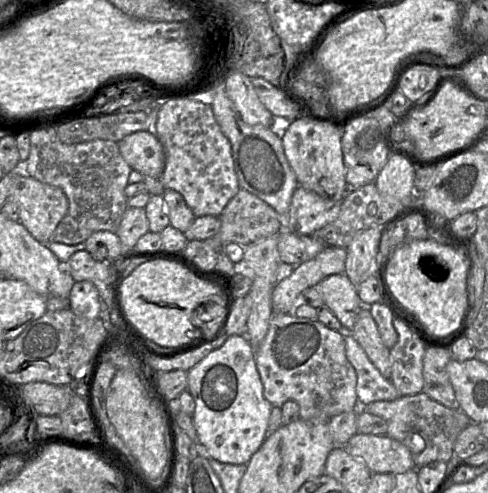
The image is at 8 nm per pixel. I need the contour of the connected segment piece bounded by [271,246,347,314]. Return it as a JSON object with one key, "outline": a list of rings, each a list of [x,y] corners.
{"outline":[[[325,246],[313,259],[295,267],[288,277],[279,280],[274,286],[271,299],[273,314],[293,314],[295,300],[303,290],[316,286],[330,275],[344,273],[346,257],[346,248]]]}

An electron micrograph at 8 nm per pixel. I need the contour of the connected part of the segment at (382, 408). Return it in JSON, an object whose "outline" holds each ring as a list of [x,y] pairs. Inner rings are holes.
{"outline":[[[424,392],[390,401],[375,401],[360,408],[387,422],[386,435],[408,447],[416,467],[435,461],[449,462],[454,458],[456,437],[472,422],[461,409],[447,408]]]}

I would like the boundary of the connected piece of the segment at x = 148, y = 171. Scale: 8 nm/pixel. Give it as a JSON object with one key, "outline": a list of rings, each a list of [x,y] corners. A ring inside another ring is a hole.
{"outline":[[[137,131],[117,142],[119,151],[131,167],[143,176],[160,179],[165,169],[165,153],[156,135]]]}

